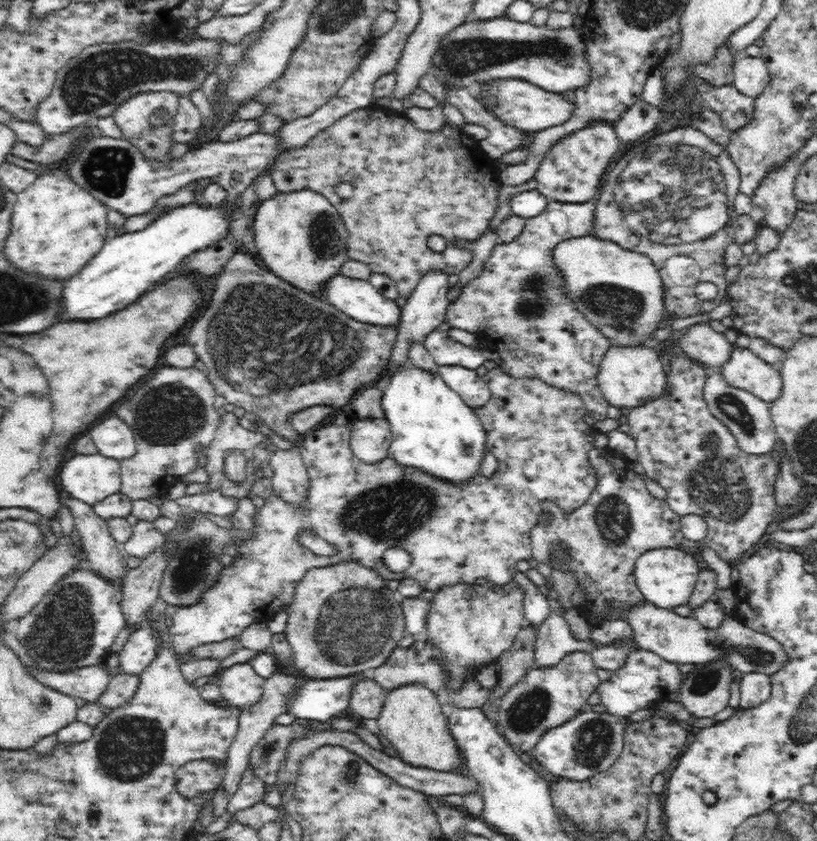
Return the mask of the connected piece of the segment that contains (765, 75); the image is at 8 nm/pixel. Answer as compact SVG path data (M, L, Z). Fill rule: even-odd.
M740 54L734 59L733 85L744 95L755 99L769 86L770 75L766 63L746 54Z

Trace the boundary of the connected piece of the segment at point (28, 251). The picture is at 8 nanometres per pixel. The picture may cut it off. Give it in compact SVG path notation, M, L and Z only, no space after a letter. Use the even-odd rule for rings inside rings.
M50 169L42 172L28 188L16 195L11 216L12 232L8 236L8 246L4 246L4 254L14 266L24 272L66 282L103 248L108 238L109 208L98 201L96 195L74 183L67 173L57 176Z

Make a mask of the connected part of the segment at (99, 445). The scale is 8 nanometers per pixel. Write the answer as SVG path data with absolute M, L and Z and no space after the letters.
M118 416L106 418L100 424L92 426L88 434L92 437L98 453L118 462L134 456L137 451L132 429Z

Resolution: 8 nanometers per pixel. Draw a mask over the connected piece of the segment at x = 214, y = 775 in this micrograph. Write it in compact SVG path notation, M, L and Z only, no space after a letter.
M206 761L185 763L176 773L177 792L182 797L213 796L226 778L226 764Z

